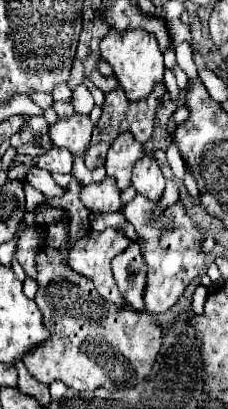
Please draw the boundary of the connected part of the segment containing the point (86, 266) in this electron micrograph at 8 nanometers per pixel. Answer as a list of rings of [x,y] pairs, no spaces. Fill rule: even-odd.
[[[105,229],[103,233],[89,231],[73,245],[69,253],[69,267],[79,275],[91,277],[99,295],[119,307],[123,307],[123,297],[111,273],[111,259],[129,243],[131,241],[115,229]]]

